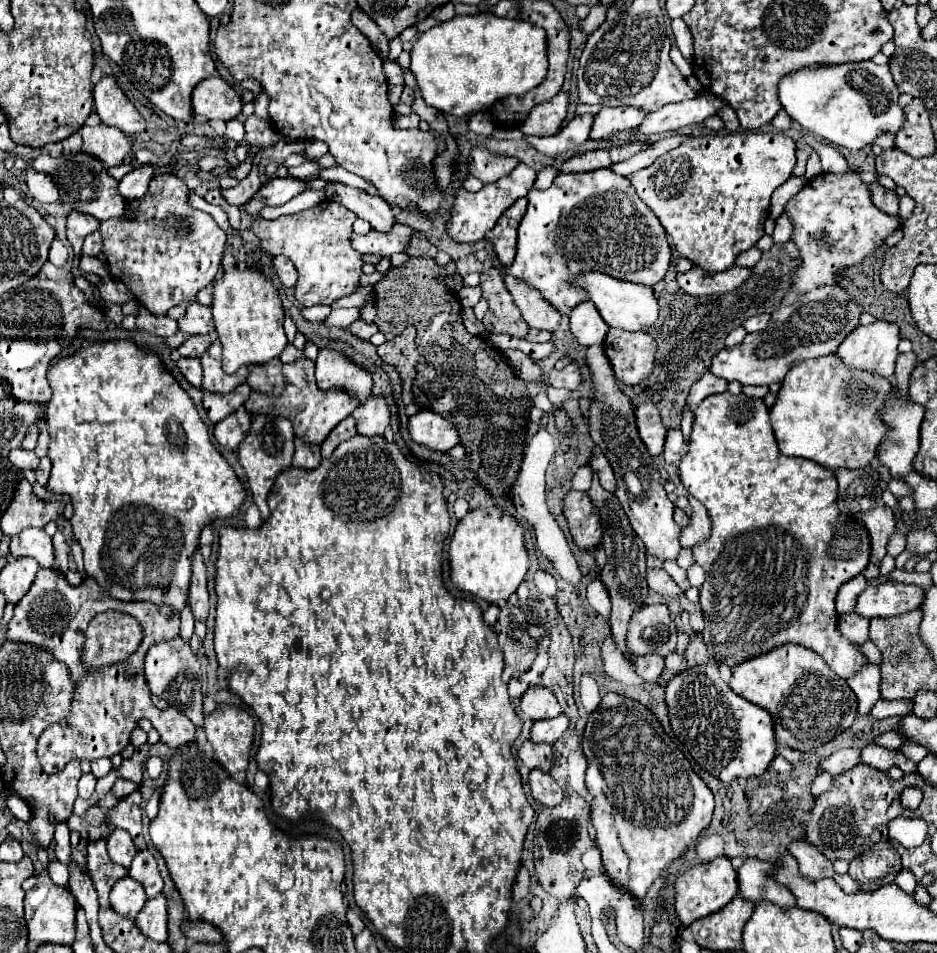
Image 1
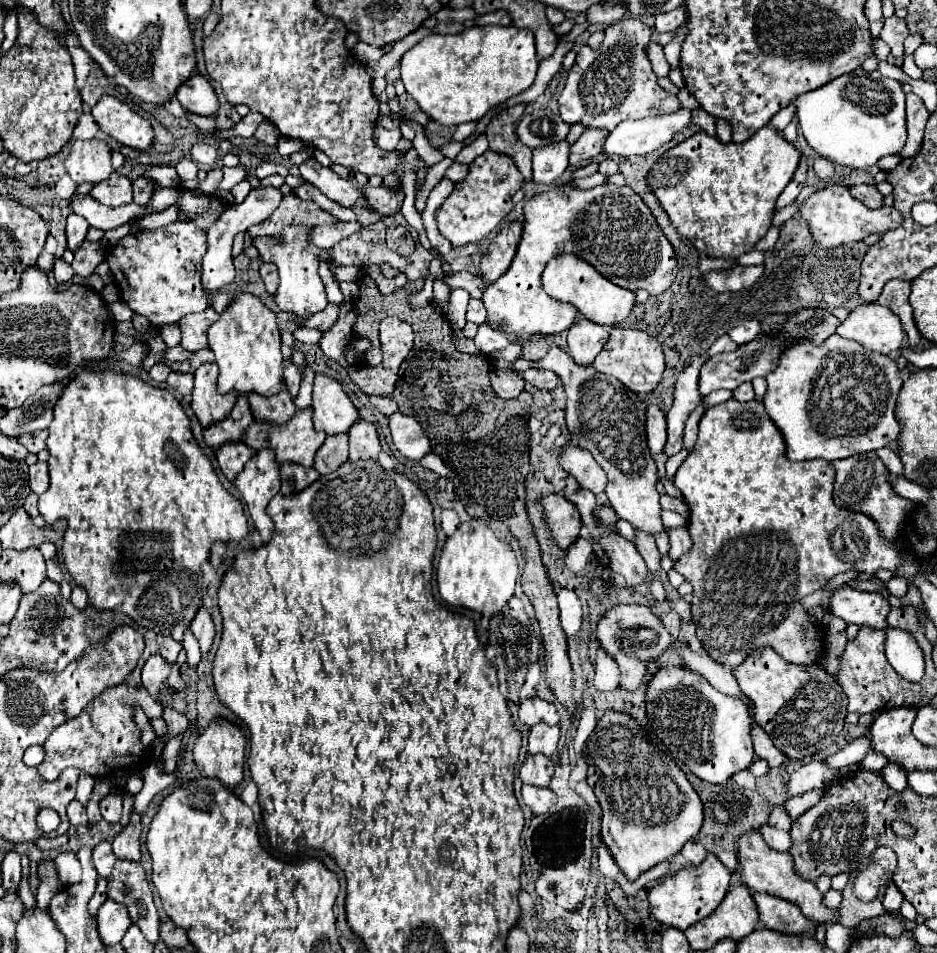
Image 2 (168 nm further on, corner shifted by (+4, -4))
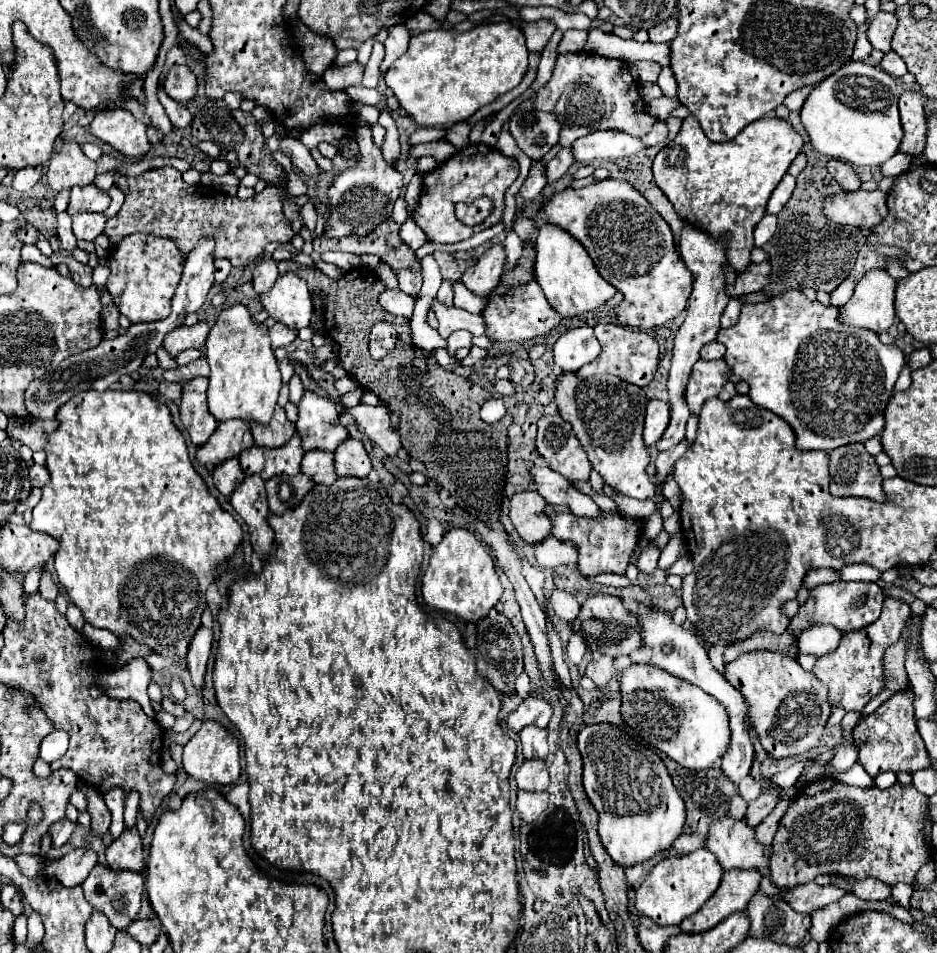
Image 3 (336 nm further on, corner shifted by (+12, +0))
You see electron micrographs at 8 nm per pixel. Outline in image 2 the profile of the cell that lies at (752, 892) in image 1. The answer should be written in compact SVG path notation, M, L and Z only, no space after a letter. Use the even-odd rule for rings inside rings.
M751 894L755 900L755 906L759 910L759 922L771 930L785 932L785 934L815 934L815 922L807 920L799 906L793 902L769 896L769 894Z

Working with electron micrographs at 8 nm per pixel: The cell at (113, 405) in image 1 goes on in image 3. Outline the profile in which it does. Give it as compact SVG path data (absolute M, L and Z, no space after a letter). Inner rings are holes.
M83 392L75 398L71 398L67 404L63 404L57 412L59 418L59 428L49 434L45 452L47 452L47 470L51 474L51 482L43 488L43 496L41 502L33 508L33 522L31 522L31 530L33 532L47 532L49 536L53 536L59 542L59 550L55 554L55 572L59 582L63 584L63 588L69 594L69 600L83 612L85 622L89 622L95 628L105 628L111 630L115 636L131 636L133 640L149 646L153 652L167 656L167 658L185 658L191 638L195 636L195 630L199 630L201 626L201 614L207 606L205 600L205 590L207 586L215 580L215 572L221 564L225 564L235 548L241 542L241 526L239 522L225 510L221 510L221 506L217 504L217 500L209 494L203 478L195 472L191 460L189 460L189 452L187 452L187 444L183 434L175 428L169 408L161 402L157 402L153 396L145 394L145 392Z

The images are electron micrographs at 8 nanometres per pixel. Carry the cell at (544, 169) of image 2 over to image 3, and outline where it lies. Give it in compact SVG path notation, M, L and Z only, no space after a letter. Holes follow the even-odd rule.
M533 164L531 170L529 170L529 176L525 178L521 190L519 190L519 196L523 198L523 202L531 202L535 198L539 198L545 190L545 178L543 178L543 168L545 164Z

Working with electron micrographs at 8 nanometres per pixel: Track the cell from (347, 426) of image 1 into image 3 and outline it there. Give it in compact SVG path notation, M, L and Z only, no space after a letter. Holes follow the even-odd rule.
M311 450L311 452L307 452L303 456L303 462L301 462L301 472L307 478L311 478L315 484L331 486L331 482L337 480L333 454L325 452L325 450Z

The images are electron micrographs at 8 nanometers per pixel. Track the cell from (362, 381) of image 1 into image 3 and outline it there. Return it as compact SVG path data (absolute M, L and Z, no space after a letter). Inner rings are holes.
M305 392L299 402L299 420L295 422L305 452L335 452L337 446L349 438L347 430L337 422L337 416L339 412L335 402L325 396L317 396L315 392Z

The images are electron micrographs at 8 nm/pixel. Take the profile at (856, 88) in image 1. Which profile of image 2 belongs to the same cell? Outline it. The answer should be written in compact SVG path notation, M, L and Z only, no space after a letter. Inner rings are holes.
M863 68L853 70L851 74L843 74L827 82L827 86L819 86L807 94L799 94L793 104L797 108L795 116L799 120L801 132L809 146L823 158L841 166L871 168L879 158L897 154L905 146L905 92L901 90L901 84L897 80L891 80L879 72L865 72Z

